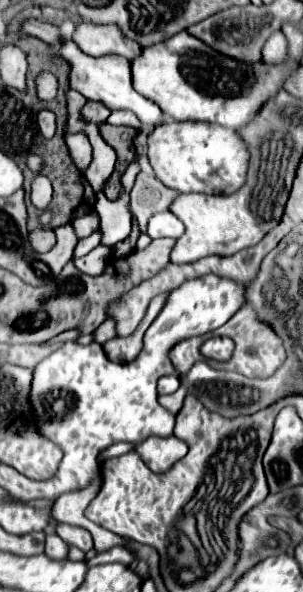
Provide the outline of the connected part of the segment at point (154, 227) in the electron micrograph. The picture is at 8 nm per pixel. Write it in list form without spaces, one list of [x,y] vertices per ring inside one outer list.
[[[162,211],[162,213],[152,215],[148,223],[148,235],[152,239],[158,239],[158,237],[180,239],[180,235],[184,235],[184,223],[180,223],[176,215],[170,215],[170,211]]]

